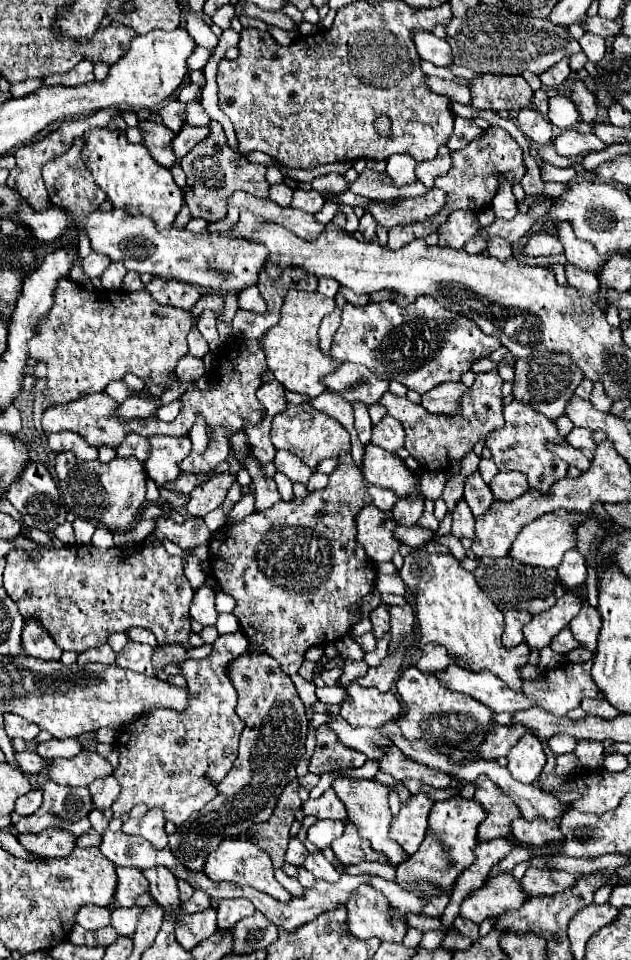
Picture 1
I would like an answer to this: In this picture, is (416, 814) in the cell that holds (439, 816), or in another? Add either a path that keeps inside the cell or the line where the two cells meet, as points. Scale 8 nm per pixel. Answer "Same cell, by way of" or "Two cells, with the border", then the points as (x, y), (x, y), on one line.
Two cells, with the border (409, 855), (415, 854), (422, 845), (423, 839), (426, 839), (429, 826), (427, 817), (435, 803)

